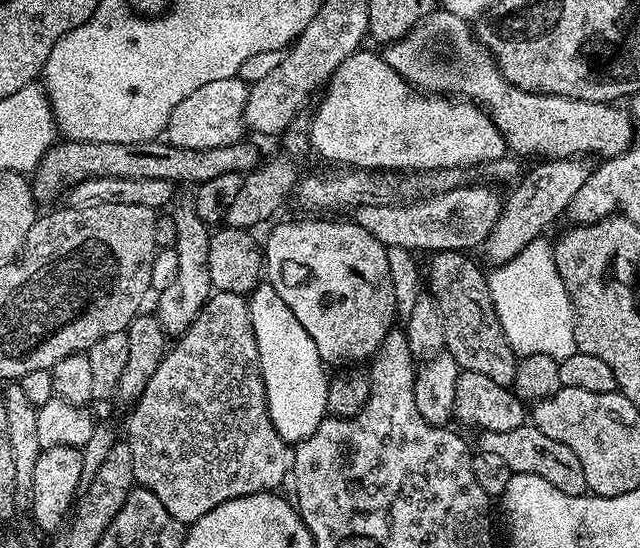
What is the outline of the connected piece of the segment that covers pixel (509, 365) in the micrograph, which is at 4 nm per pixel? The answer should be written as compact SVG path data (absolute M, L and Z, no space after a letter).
M436 251L429 256L430 264L424 267L424 283L428 286L428 294L434 299L438 306L438 312L444 325L445 350L458 362L459 368L472 373L484 373L496 385L510 387L514 381L518 359L514 351L508 345L508 337L504 337L504 329L496 317L496 309L492 305L490 296L490 285L487 276L470 260L471 256L464 251Z

